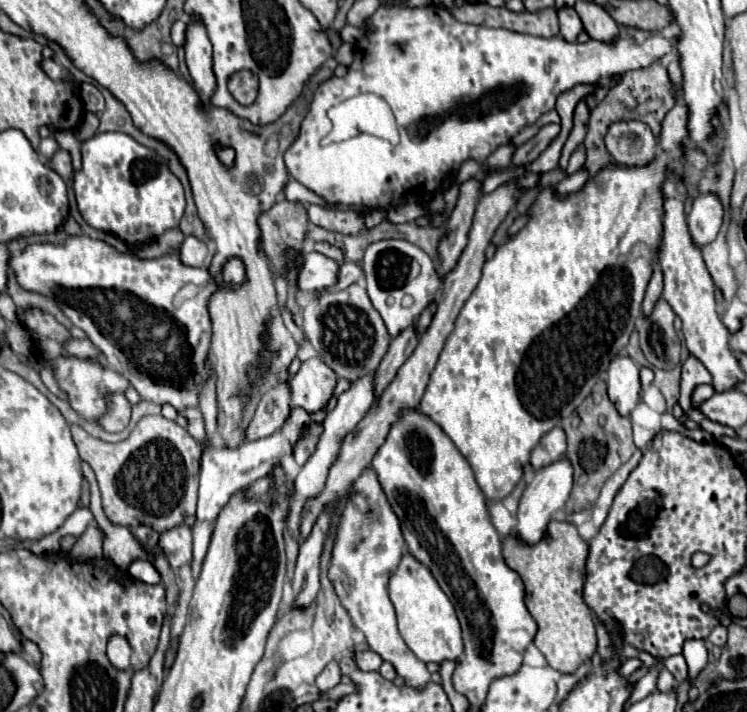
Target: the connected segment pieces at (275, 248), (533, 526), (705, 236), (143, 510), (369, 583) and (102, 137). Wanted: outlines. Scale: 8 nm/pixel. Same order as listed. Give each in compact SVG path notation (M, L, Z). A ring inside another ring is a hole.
M280 200L270 210L264 210L258 216L262 230L262 248L270 258L278 274L282 274L292 286L296 286L298 270L286 270L284 250L296 248L302 250L302 240L306 238L308 212L300 202Z
M566 456L536 470L534 480L526 486L526 490L520 498L518 526L512 530L512 534L518 534L526 544L536 544L544 536L546 524L554 518L554 512L564 508L564 504L570 496L570 490L572 490L572 464L568 464Z
M712 192L700 194L694 200L694 206L688 218L688 228L694 238L694 244L704 246L710 240L714 240L722 226L722 220L724 220L724 206L720 198Z
M144 416L130 436L118 444L92 438L80 426L72 426L72 438L80 458L90 464L96 474L104 514L112 524L136 528L140 524L154 528L158 534L182 526L186 516L194 514L198 494L198 474L202 442L164 416ZM140 454L140 470L138 470Z
M368 466L358 476L344 502L332 548L328 578L340 598L340 604L350 614L352 624L366 634L368 646L386 662L392 662L398 676L402 676L408 686L424 688L430 682L430 672L422 660L416 660L416 656L408 652L408 646L396 628L396 614L386 590L388 576L392 576L404 552L406 542L402 536L400 520L396 520L396 514L392 512L392 506L380 488L376 472L372 466Z
M104 132L88 138L82 144L82 170L74 172L74 190L78 200L78 210L84 220L104 232L112 232L128 244L148 246L158 234L168 228L176 228L184 214L184 188L182 182L172 174L168 162L160 158L152 148L138 144L132 136L124 132Z

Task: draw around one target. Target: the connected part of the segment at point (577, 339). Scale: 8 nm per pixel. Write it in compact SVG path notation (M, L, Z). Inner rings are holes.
M678 100L674 104L674 108L668 112L668 116L664 116L664 120L662 120L662 130L658 136L660 150L656 152L656 156L648 164L644 164L644 166L608 164L608 168L602 168L580 190L566 194L566 196L556 194L554 186L542 188L538 192L534 204L526 212L528 214L526 226L520 232L516 232L504 246L498 246L496 254L490 260L486 260L478 286L474 288L472 296L460 308L456 322L454 322L454 330L450 332L450 336L444 342L444 348L440 352L436 368L430 374L426 392L418 404L418 410L428 414L436 424L440 424L440 428L446 432L446 436L462 452L462 456L468 460L470 468L474 470L474 476L476 476L480 490L484 492L484 496L490 502L498 502L498 500L506 498L516 488L518 480L522 478L522 468L530 462L532 448L540 442L540 438L548 430L558 426L562 418L570 416L582 404L582 400L590 394L592 386L604 378L610 360L616 354L620 354L622 348L628 344L628 338L634 330L634 322L636 322L640 308L642 308L644 292L646 292L646 286L650 282L654 264L658 266L658 252L660 252L660 240L662 240L662 220L664 220L662 184L666 180L666 172L672 170L684 182L688 196L692 196L692 198L698 196L698 184L692 182L692 178L686 172L686 160L684 160L684 144L686 142L688 142L688 108L682 100Z

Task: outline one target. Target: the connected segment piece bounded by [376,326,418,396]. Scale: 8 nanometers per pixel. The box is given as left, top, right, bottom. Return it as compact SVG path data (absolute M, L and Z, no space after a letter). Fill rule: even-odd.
M414 326L402 330L396 338L392 338L390 348L388 348L384 360L380 362L378 372L376 372L376 396L380 396L382 390L390 384L390 380L396 376L396 370L414 352L416 344L418 344L418 332Z

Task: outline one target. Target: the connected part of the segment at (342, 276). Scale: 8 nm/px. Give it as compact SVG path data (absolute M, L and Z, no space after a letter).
M346 260L344 266L340 266L340 270L338 270L338 280L336 280L336 284L332 286L332 292L344 290L344 288L348 288L352 282L358 282L358 280L362 278L362 274L364 274L364 272L362 272L362 268L360 268L358 264Z

